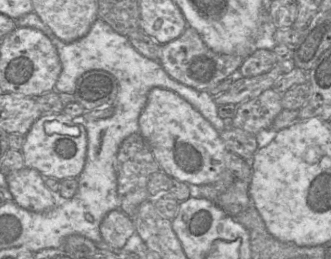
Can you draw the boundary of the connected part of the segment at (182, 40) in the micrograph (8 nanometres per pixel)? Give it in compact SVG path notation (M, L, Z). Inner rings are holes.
M187 26L180 37L162 45L159 63L168 75L178 82L196 90L209 90L238 72L245 58L237 54L215 53L204 44L195 29Z

